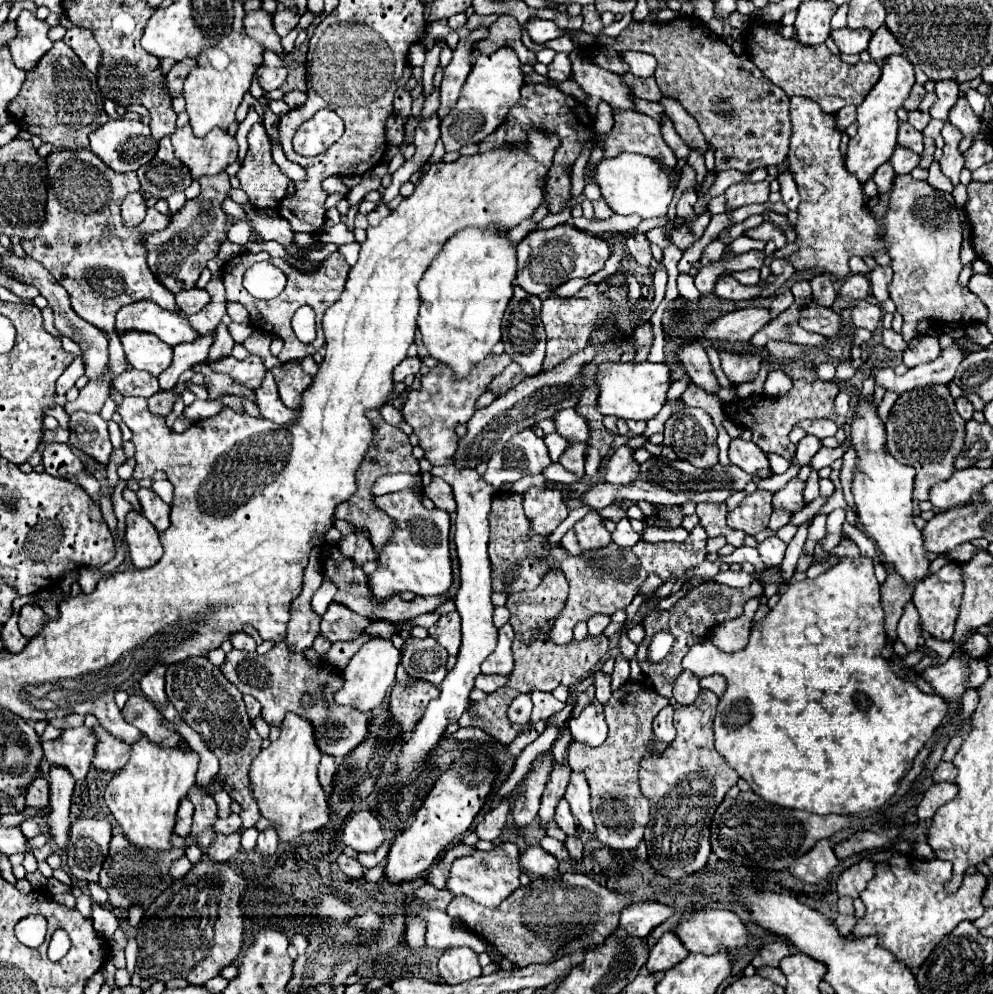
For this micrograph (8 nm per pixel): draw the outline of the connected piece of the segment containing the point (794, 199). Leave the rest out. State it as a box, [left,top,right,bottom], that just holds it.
[778,170,800,211]

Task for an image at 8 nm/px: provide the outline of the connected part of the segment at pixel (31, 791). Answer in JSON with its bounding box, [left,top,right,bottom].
[26,778,48,808]

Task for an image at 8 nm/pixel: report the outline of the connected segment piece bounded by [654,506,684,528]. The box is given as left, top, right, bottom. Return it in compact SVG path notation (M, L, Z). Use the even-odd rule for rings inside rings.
M666 506L666 508L662 508L662 510L656 510L654 514L660 516L660 518L664 518L664 520L668 520L672 528L678 528L680 522L682 522L682 518L684 518L684 516L680 514L678 506Z

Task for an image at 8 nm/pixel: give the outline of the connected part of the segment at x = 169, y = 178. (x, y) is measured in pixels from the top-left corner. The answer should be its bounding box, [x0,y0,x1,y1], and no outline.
[138,138,192,198]

